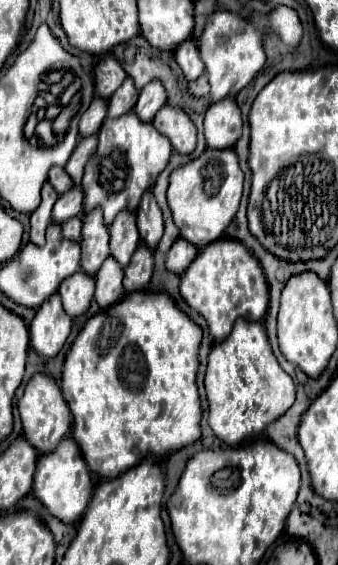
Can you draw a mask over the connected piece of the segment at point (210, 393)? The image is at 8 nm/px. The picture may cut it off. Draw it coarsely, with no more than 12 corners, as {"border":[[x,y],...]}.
{"border":[[261,321],[213,345],[209,427],[237,445],[293,405]]}

